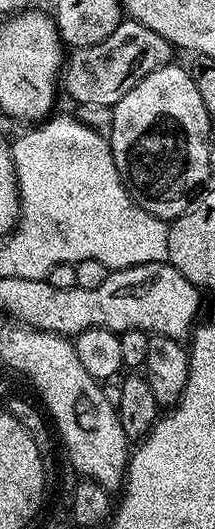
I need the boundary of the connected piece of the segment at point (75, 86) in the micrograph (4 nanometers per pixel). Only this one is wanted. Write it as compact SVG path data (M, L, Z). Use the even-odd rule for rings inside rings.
M129 18L104 38L104 42L96 42L96 46L76 48L69 53L64 64L64 92L67 92L78 104L91 104L94 108L113 109L115 104L132 90L148 74L160 70L171 63L172 45L156 30L148 30L140 22ZM71 55L71 56L70 56Z

